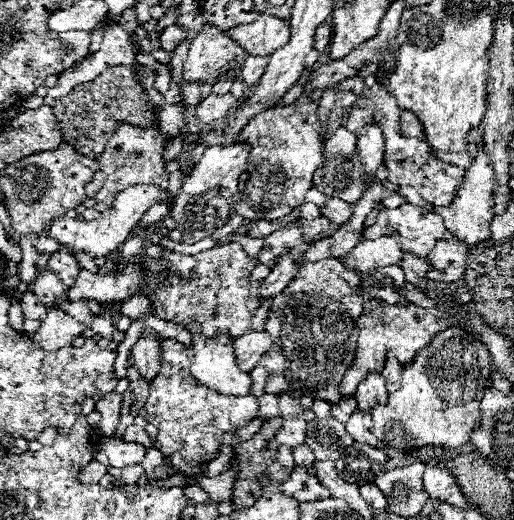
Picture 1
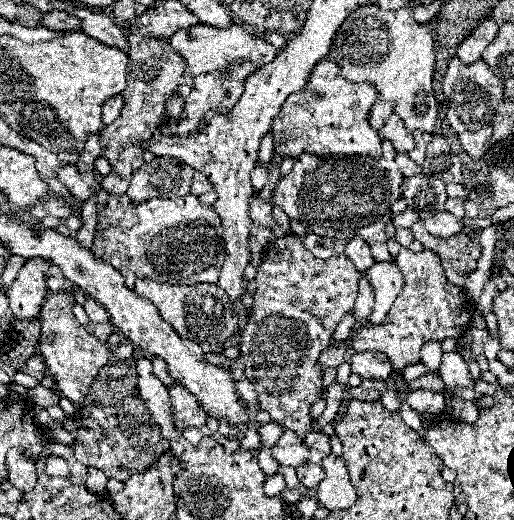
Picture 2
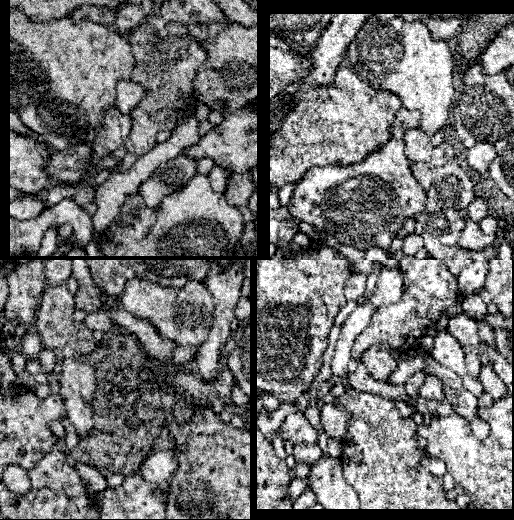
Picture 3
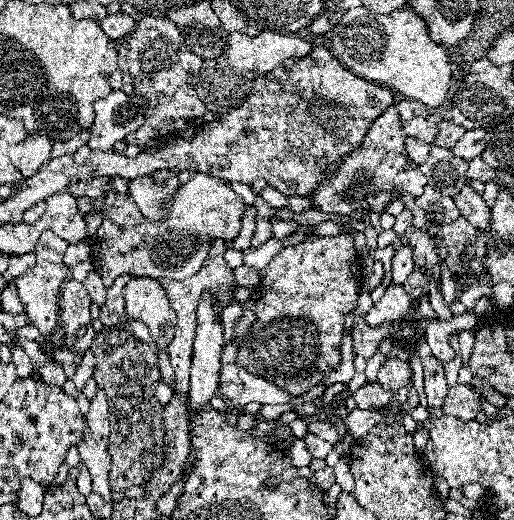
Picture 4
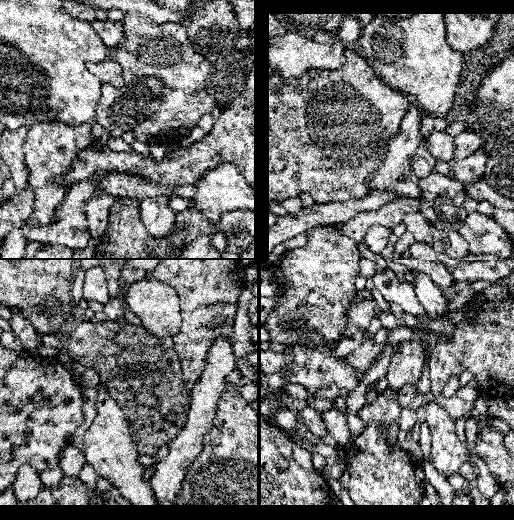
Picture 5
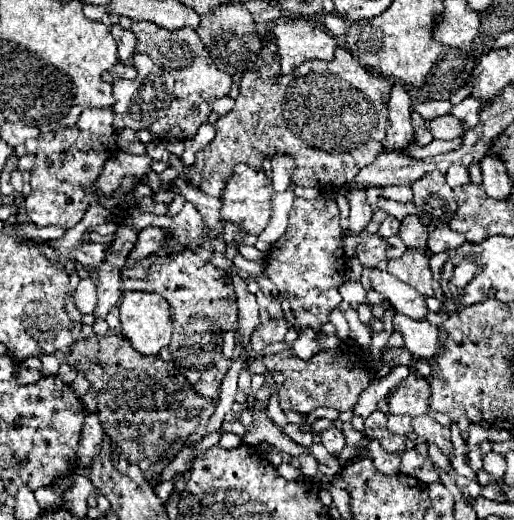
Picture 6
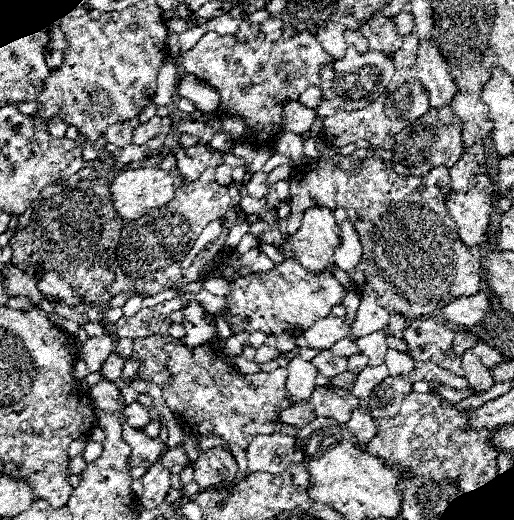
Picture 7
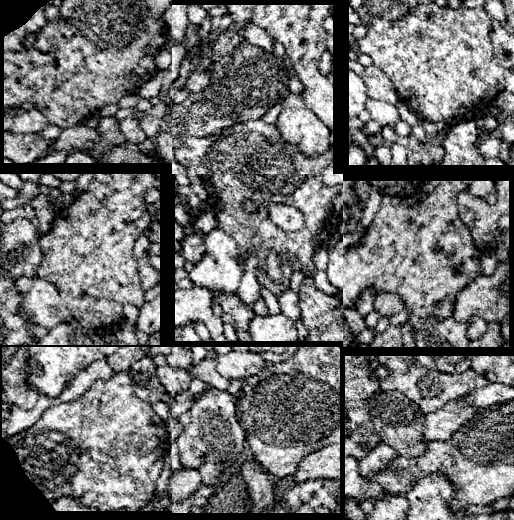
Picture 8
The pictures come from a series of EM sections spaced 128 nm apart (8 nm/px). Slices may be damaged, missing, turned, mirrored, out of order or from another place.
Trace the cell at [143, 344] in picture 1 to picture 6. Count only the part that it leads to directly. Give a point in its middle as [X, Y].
[413, 397]

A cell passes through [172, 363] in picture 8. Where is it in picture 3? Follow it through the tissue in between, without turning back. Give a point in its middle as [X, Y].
[413, 243]

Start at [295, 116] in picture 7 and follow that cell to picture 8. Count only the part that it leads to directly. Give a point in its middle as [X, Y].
[385, 304]

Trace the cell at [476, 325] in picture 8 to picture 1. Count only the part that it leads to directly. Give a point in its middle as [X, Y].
[408, 124]

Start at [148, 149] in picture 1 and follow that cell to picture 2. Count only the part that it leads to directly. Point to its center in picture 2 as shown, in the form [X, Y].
[188, 413]

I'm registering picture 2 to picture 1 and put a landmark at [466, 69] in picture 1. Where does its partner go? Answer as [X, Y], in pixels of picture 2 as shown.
[64, 69]

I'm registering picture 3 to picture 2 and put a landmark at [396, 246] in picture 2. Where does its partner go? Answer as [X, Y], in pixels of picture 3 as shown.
[408, 259]

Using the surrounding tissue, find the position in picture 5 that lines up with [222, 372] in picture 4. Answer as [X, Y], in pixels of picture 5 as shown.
[233, 353]

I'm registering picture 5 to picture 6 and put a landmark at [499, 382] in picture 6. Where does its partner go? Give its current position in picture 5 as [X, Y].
[498, 362]

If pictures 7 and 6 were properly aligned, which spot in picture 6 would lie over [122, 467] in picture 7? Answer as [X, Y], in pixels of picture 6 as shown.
[375, 481]

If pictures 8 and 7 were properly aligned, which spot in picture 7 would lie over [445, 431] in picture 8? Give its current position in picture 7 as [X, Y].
[448, 108]

